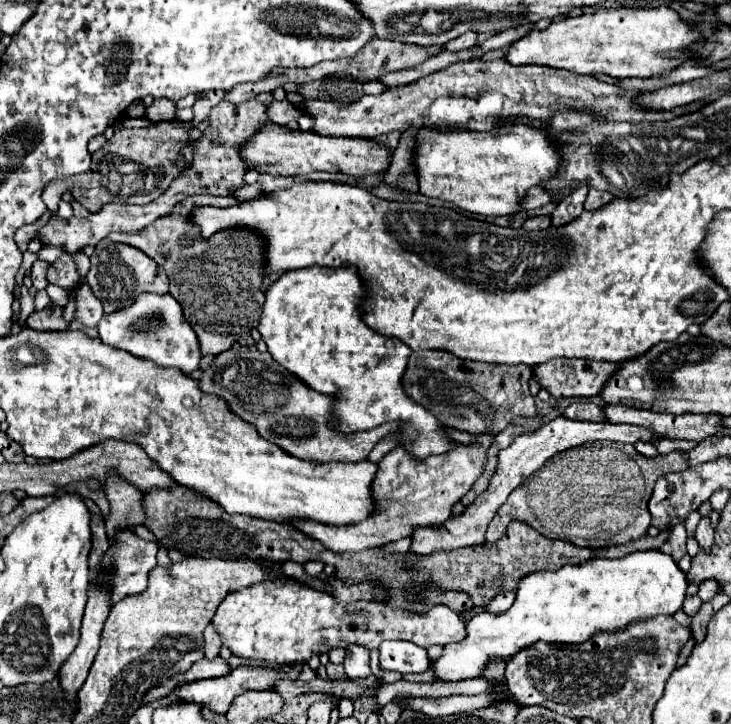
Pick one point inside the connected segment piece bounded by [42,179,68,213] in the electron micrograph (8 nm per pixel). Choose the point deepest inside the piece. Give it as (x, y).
(52, 194)

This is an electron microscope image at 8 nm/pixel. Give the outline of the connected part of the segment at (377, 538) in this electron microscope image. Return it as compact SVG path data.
M474 435L472 445L456 445L452 451L442 455L428 455L418 461L406 447L396 447L380 463L378 473L372 483L374 499L378 501L376 513L352 527L330 527L322 523L302 521L294 523L300 531L318 539L324 547L332 551L362 551L376 545L386 545L402 537L410 537L416 527L432 527L432 523L444 523L452 507L462 499L476 483L476 477L482 475L486 463L486 451L492 445L494 435Z

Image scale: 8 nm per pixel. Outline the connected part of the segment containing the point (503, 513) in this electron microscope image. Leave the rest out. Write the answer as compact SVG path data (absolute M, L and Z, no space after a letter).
M588 443L584 447L572 447L572 451L562 451L548 459L530 479L510 493L508 501L488 525L486 541L498 541L506 525L520 519L544 537L562 539L578 547L596 549L626 545L644 537L650 527L648 499L656 479L670 471L684 471L686 467L688 453L680 449L668 455L644 457L634 445L624 443Z

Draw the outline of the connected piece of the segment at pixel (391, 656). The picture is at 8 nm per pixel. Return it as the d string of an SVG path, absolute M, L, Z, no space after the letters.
M384 641L378 647L380 667L400 673L424 673L428 665L426 649L408 641Z

